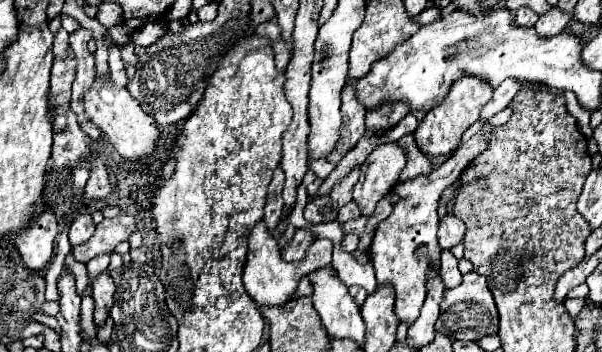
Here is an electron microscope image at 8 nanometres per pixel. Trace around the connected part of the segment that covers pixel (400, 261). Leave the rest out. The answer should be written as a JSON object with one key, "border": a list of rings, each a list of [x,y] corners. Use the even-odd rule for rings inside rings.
{"border":[[[487,124],[479,134],[475,134],[471,140],[463,142],[445,162],[443,166],[439,166],[437,170],[433,170],[427,176],[417,176],[413,180],[405,180],[405,182],[395,182],[393,186],[393,194],[399,196],[399,202],[393,204],[393,212],[377,226],[375,238],[371,242],[371,262],[375,266],[375,274],[377,274],[377,284],[385,284],[391,282],[395,286],[395,314],[399,320],[405,322],[415,322],[419,316],[419,310],[425,302],[425,272],[429,270],[429,266],[435,266],[441,254],[441,246],[437,244],[437,224],[439,224],[439,216],[437,216],[437,206],[439,206],[439,198],[443,194],[443,190],[447,190],[457,178],[459,174],[465,170],[465,166],[469,164],[469,160],[473,160],[473,156],[477,156],[487,140],[489,140],[489,132],[491,126]]]}

